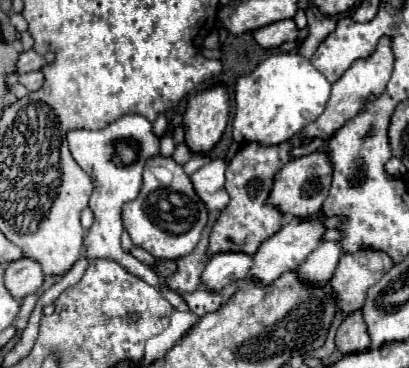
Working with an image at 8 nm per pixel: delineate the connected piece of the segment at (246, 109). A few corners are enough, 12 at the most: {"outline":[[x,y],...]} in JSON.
{"outline":[[300,54],[236,82],[234,140],[274,146],[326,108],[332,84]]}

